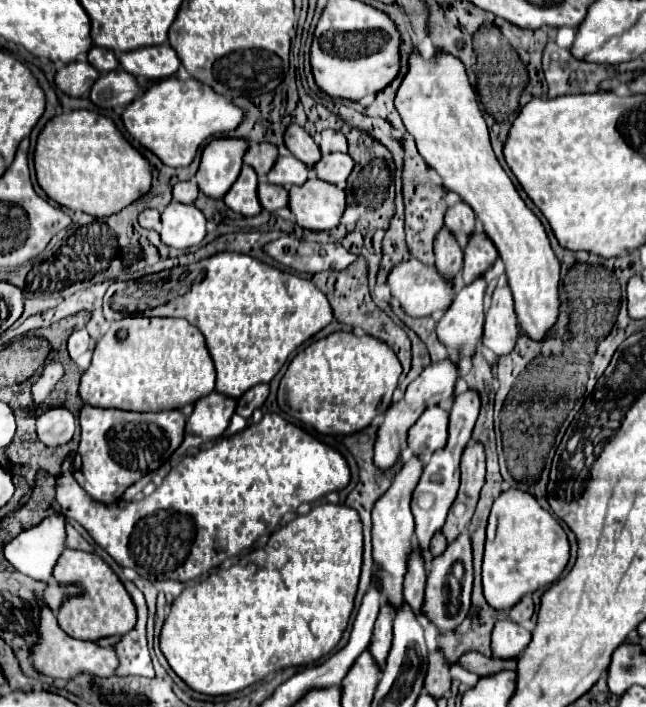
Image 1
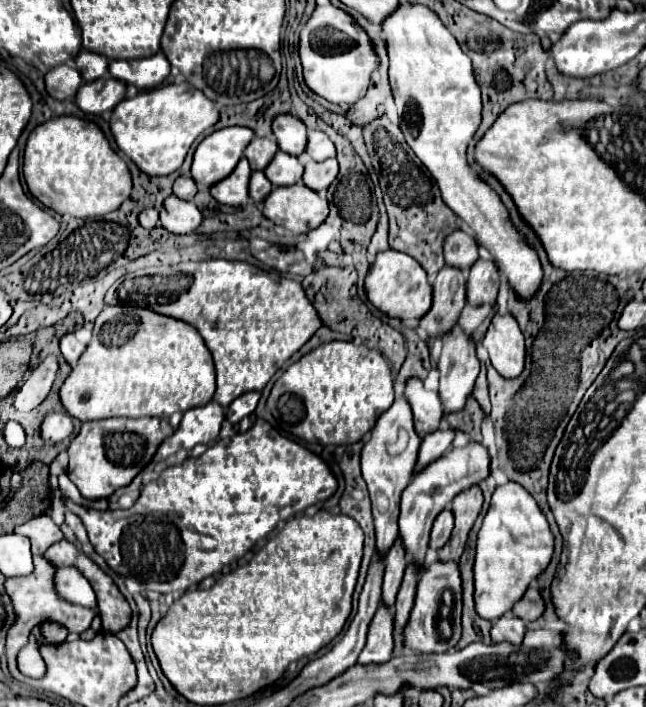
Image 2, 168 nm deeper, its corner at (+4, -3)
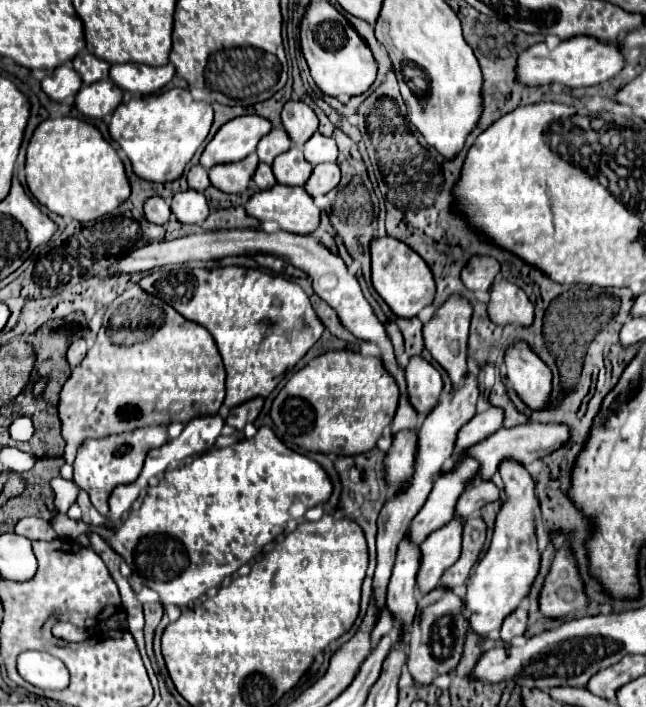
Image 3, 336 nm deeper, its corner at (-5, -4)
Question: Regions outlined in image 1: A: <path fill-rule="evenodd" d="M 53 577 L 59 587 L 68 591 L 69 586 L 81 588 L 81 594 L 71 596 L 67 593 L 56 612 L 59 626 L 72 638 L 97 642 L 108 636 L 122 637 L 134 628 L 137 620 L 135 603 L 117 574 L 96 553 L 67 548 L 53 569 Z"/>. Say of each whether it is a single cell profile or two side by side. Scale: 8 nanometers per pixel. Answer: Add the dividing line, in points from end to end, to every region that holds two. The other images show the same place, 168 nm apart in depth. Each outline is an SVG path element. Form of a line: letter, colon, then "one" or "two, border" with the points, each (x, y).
A: one

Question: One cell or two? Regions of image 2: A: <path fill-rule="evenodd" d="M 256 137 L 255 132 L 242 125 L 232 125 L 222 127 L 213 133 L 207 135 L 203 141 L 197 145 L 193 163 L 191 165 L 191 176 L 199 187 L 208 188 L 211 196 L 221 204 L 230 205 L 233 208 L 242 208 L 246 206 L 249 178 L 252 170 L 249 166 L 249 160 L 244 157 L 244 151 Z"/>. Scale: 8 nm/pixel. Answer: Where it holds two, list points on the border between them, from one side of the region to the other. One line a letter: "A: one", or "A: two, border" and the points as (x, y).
A: two, border (243, 155), (224, 177), (221, 177), (207, 187)

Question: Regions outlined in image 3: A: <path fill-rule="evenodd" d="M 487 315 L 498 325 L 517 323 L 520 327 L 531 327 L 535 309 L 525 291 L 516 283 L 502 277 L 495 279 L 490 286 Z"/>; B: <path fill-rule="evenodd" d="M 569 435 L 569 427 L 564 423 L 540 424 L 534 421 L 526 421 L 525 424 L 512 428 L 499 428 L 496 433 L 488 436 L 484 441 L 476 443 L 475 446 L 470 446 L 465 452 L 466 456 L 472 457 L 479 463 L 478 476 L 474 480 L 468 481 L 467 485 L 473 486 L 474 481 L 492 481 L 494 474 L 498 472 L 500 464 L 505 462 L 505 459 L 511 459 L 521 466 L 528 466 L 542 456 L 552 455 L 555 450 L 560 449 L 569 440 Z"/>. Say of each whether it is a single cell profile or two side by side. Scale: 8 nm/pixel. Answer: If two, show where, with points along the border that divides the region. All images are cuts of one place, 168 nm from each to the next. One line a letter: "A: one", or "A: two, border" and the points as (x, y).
A: one
B: one

